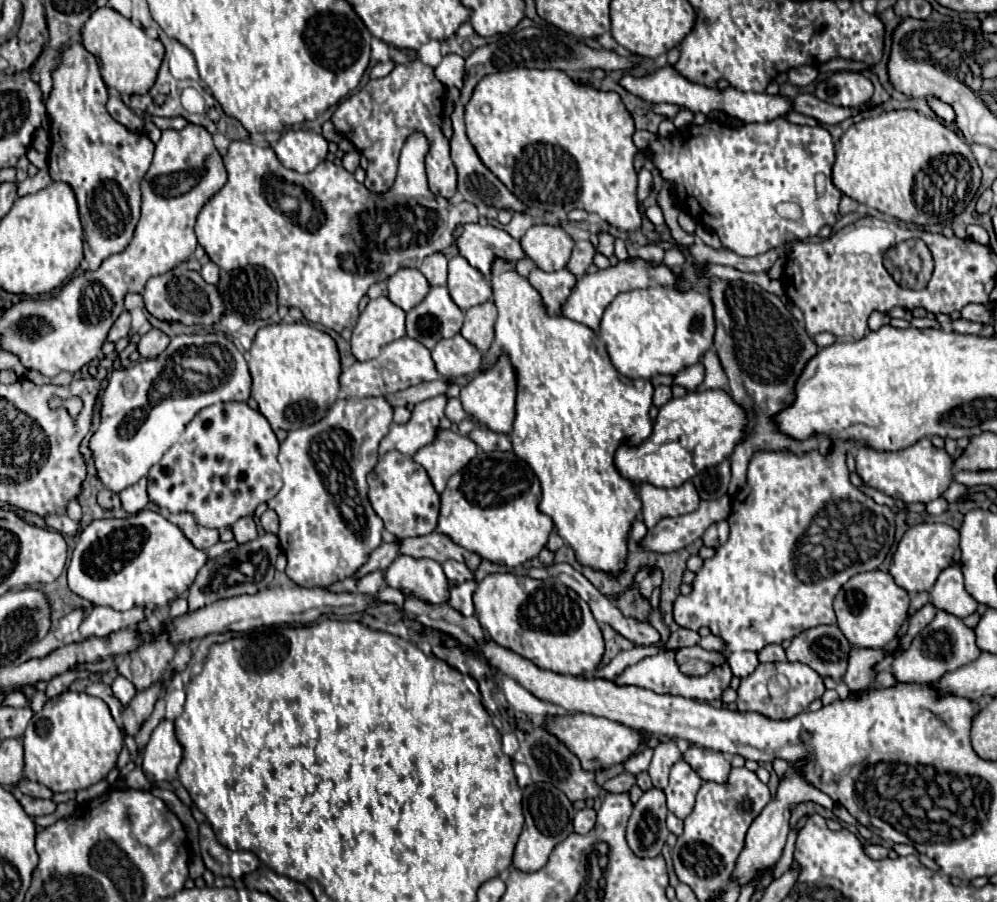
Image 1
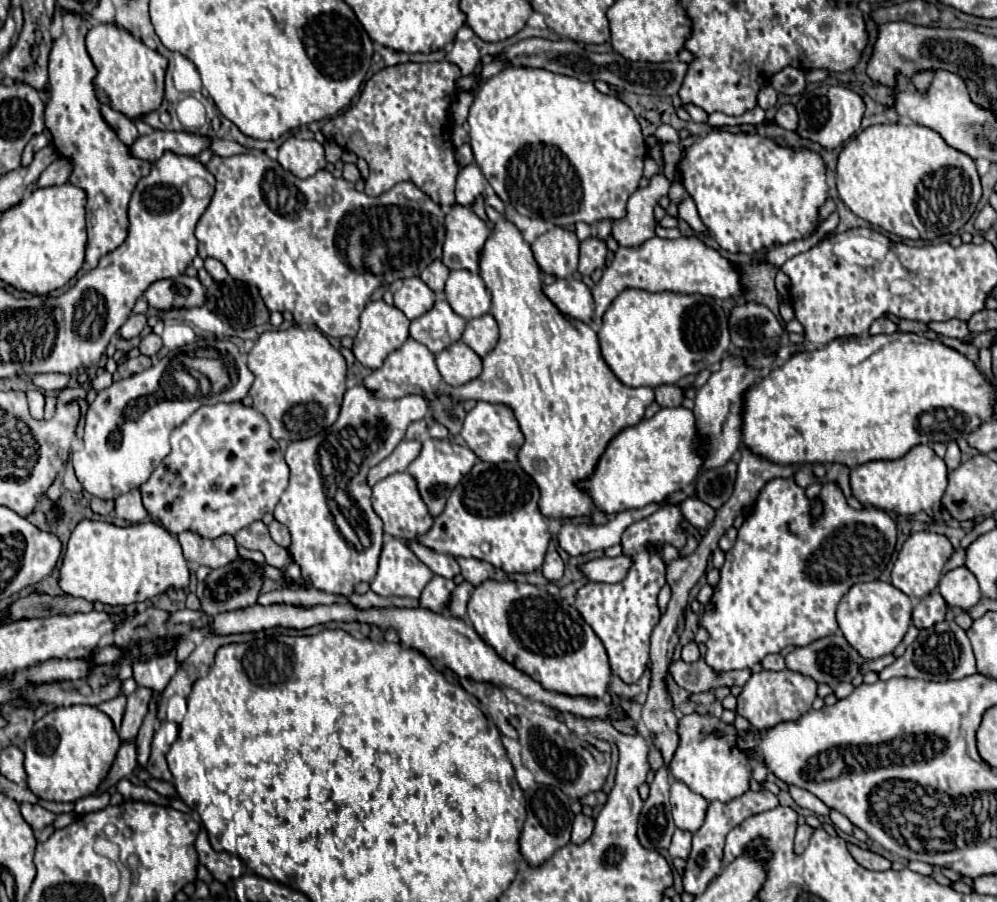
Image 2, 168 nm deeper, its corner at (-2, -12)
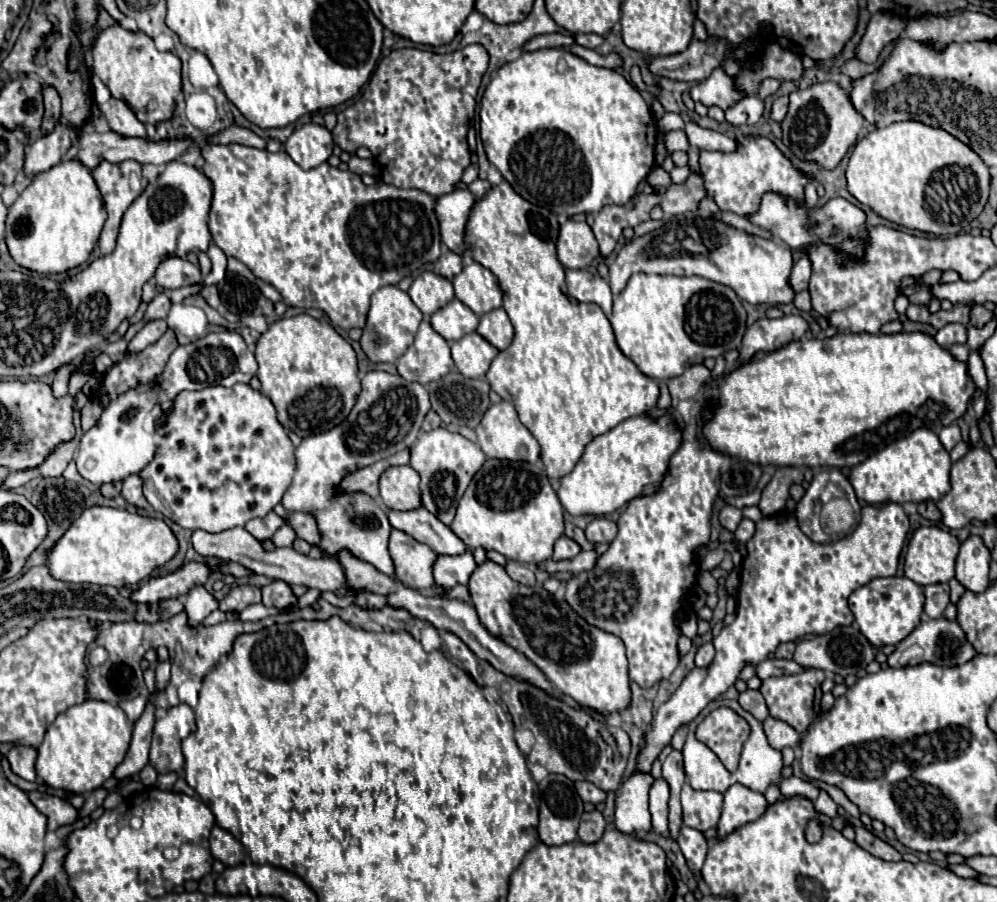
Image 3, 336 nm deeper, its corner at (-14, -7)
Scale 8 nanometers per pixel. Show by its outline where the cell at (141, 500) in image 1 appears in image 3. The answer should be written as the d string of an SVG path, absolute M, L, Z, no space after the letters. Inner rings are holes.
M132 474L132 476L124 478L124 482L122 482L122 498L128 504L136 506L136 508L148 508L148 502L146 502L146 498L142 494L142 480L140 480L140 476Z

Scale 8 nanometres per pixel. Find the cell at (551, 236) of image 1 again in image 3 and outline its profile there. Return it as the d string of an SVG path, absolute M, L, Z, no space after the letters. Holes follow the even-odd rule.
M566 220L560 226L558 260L564 268L588 268L598 256L598 242L586 222Z

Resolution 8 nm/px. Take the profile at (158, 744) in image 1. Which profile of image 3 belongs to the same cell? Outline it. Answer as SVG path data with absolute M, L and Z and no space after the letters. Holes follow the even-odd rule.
M178 704L168 708L166 716L158 718L154 724L152 734L152 748L150 748L150 764L156 766L156 758L160 752L168 754L168 770L166 772L180 772L184 768L184 756L180 742L194 730L194 712L188 704Z

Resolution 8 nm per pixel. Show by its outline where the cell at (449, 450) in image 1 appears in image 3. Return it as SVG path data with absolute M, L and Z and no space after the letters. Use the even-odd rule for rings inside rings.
M434 428L430 432L422 432L416 444L410 448L410 466L420 474L420 498L422 506L434 514L442 524L450 526L458 508L458 500L468 488L472 476L484 464L484 452L478 444L466 440L458 432L450 432L446 428Z

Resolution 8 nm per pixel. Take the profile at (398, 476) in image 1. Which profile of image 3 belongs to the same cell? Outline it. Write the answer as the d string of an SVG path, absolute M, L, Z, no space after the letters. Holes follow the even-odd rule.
M388 466L380 476L380 496L392 510L408 510L420 504L420 476L412 466Z

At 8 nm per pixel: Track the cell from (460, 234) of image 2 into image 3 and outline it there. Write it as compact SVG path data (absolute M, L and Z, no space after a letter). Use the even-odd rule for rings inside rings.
M454 190L436 198L436 218L440 222L442 242L456 254L464 252L464 224L468 220L468 208L476 198L470 190Z

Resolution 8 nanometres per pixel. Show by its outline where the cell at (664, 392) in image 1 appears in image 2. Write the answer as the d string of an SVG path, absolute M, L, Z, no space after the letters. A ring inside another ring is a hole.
M662 385L662 387L656 387L656 403L660 407L678 407L682 405L682 389L676 387L676 385Z

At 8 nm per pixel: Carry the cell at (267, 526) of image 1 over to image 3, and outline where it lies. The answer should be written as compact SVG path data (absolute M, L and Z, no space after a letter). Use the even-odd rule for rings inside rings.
M290 512L286 516L288 524L296 530L296 536L306 540L308 544L318 544L320 542L320 532L318 532L318 524L316 518L312 514L306 512Z

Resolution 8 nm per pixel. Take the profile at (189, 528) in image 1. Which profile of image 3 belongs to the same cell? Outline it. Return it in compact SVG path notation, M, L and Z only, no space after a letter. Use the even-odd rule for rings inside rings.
M230 528L218 534L210 534L206 530L194 530L192 534L192 546L200 556L214 556L220 560L230 560L230 562L240 562L242 566L250 568L256 574L264 574L270 580L284 580L288 584L302 584L308 588L316 588L320 592L330 590L330 592L338 592L344 586L344 570L340 568L340 564L332 558L308 558L300 552L296 552L294 548L276 548L272 552L264 552L264 548L260 548L260 542L246 532L244 528Z

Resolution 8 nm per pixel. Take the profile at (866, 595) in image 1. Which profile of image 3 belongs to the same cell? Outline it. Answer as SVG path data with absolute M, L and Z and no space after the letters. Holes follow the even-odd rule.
M874 578L864 588L858 588L850 596L850 610L860 626L860 632L870 640L872 646L898 644L920 624L920 614L924 610L924 590L908 578Z

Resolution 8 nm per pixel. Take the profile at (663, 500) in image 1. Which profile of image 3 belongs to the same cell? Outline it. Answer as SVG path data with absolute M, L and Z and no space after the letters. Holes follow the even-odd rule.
M734 506L722 508L722 512L720 512L720 524L722 524L726 530L734 532L736 526L740 524L740 520L742 520L742 510L738 510L738 508L734 508Z

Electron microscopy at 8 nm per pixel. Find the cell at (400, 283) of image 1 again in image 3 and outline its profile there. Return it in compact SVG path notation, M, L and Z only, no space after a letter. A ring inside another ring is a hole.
M424 272L418 278L414 278L408 294L412 302L420 308L420 312L430 316L454 298L454 286L444 276L438 276L434 272Z

